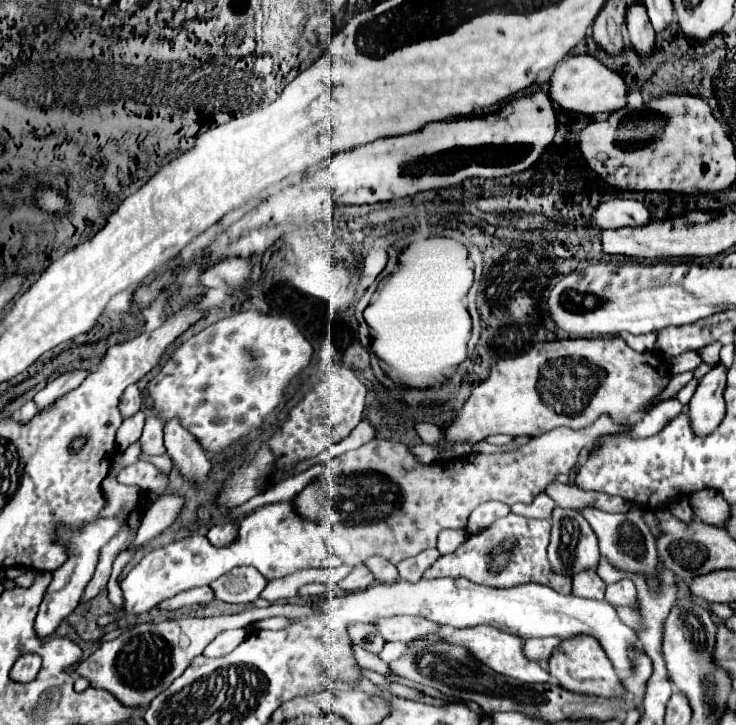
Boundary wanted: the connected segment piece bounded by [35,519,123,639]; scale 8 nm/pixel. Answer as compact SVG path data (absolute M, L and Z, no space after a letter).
M97 519L95 523L91 523L89 527L85 527L81 531L61 533L61 539L69 547L69 559L67 559L65 565L55 569L53 581L51 581L51 585L49 585L49 589L45 593L45 599L43 599L41 607L39 607L39 613L37 613L37 619L35 619L37 637L45 639L51 633L55 633L59 623L65 621L65 617L75 611L75 607L79 605L79 599L83 595L83 589L93 579L93 573L95 573L95 567L97 567L97 561L99 561L103 545L107 545L121 529L123 529L123 521L121 519Z

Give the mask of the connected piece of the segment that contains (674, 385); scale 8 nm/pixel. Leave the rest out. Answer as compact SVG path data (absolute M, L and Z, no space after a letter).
M687 371L687 373L681 373L681 375L673 375L673 379L671 379L671 383L667 385L667 389L665 389L665 393L661 393L661 397L663 399L667 399L667 397L673 397L683 385L687 385L689 381L693 379L693 371Z

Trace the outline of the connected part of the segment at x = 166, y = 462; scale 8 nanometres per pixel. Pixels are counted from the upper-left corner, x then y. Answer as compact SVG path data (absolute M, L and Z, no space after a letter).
M139 455L141 459L147 459L147 461L151 461L163 475L169 475L171 473L171 467L173 467L173 463L171 463L171 459L167 457L167 455L159 455L159 457L143 457L143 455Z

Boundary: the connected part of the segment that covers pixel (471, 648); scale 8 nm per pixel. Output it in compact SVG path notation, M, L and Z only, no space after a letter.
M477 625L477 627L467 627L467 629L455 629L453 635L441 639L441 641L449 642L449 645L461 645L463 649L467 649L473 657L477 657L477 661L481 661L483 665L491 667L493 671L505 675L505 677L513 677L519 679L523 683L545 683L549 681L549 673L545 669L541 669L541 665L537 661L529 661L523 657L521 645L523 639L503 633L495 627L487 627L487 625Z

